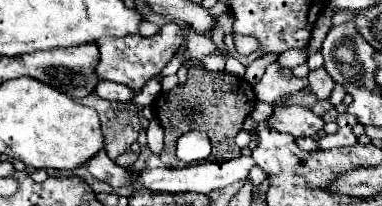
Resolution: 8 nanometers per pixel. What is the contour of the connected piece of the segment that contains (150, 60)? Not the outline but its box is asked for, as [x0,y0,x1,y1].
[97,23,185,93]

